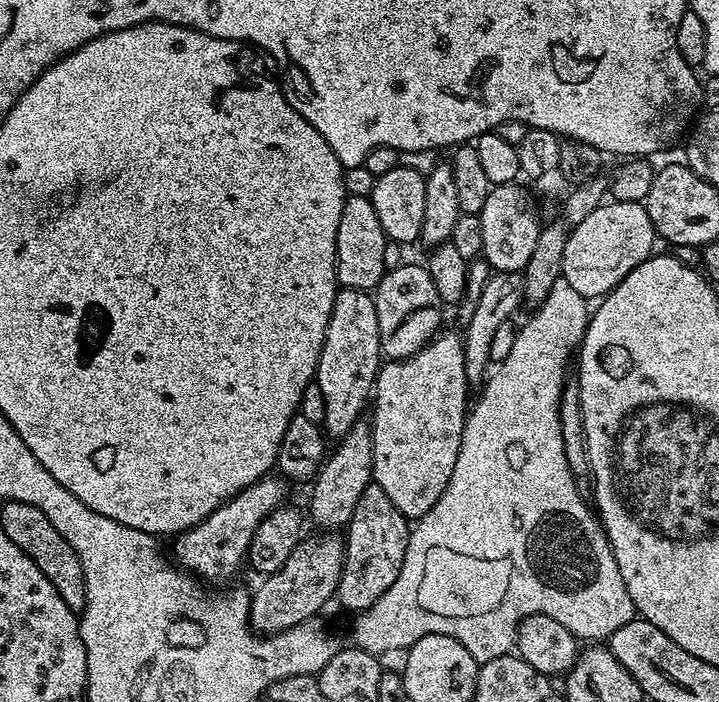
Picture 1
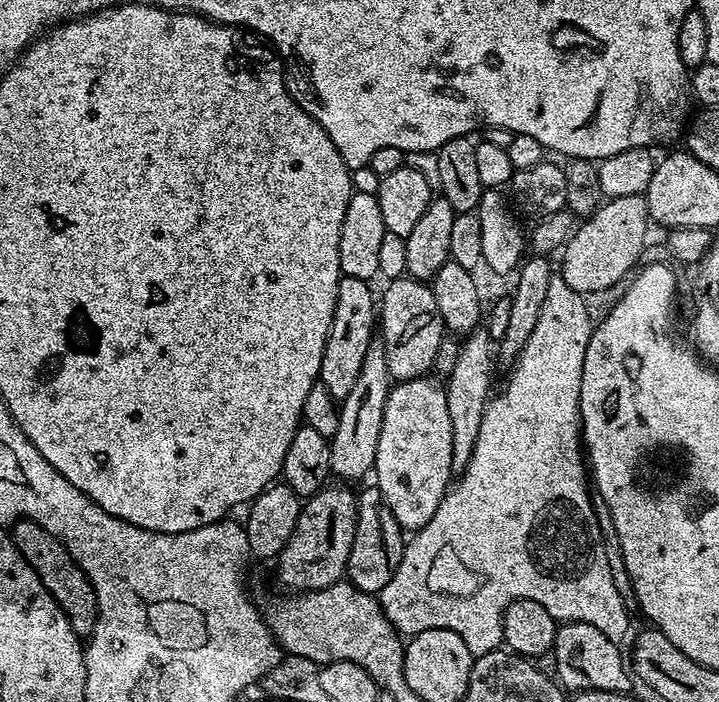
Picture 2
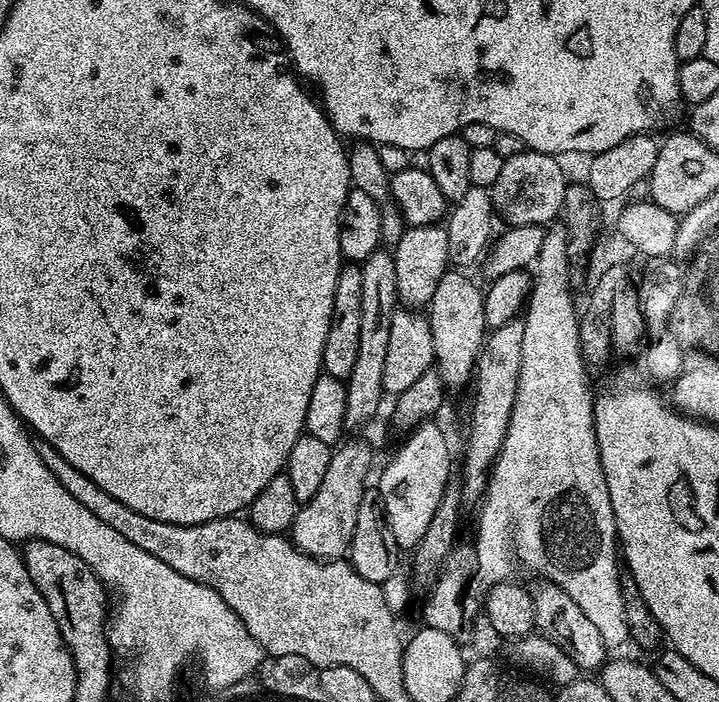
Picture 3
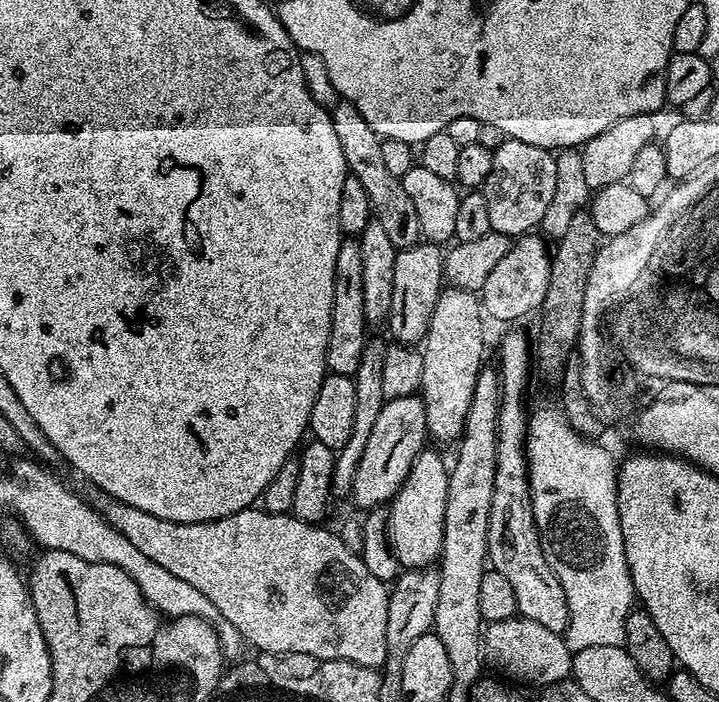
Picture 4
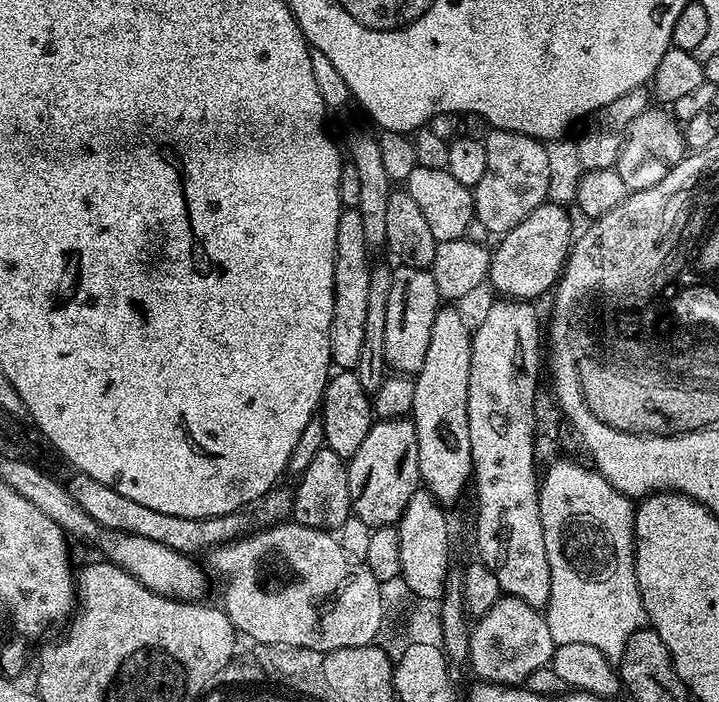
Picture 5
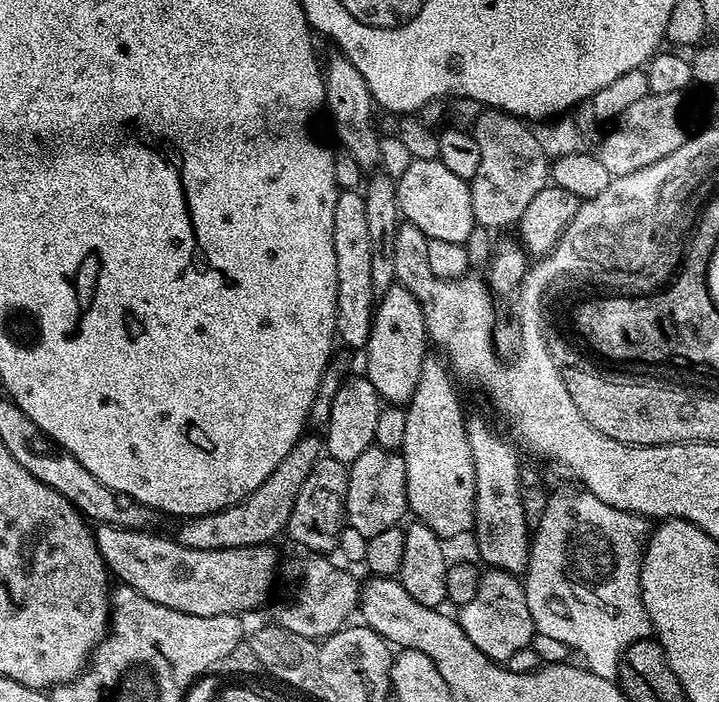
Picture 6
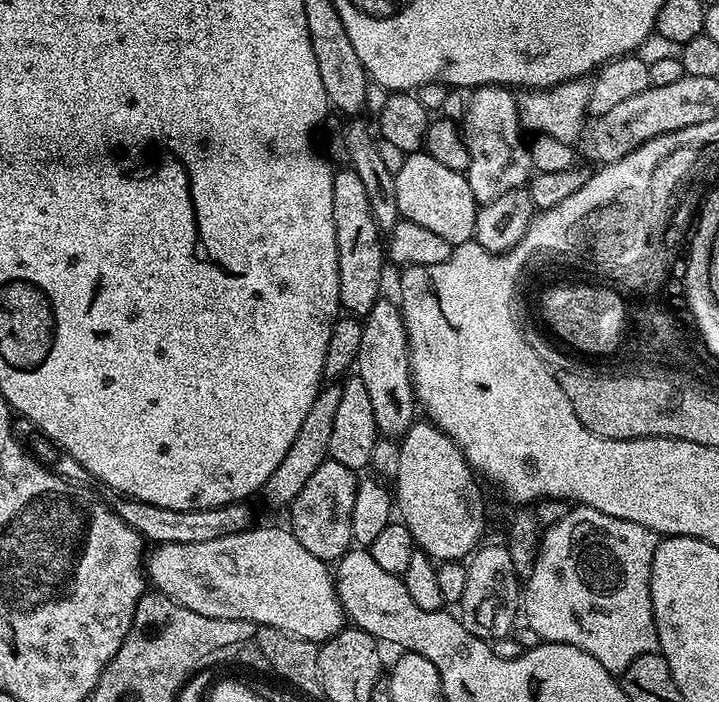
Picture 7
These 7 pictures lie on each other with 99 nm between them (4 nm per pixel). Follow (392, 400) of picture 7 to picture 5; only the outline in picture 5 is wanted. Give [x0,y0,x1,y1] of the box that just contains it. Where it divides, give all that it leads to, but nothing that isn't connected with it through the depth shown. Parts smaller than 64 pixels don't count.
[386,266,441,374]

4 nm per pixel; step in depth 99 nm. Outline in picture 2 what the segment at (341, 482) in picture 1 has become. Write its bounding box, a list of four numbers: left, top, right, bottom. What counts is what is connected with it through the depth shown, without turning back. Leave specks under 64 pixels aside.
[330,338,393,482]

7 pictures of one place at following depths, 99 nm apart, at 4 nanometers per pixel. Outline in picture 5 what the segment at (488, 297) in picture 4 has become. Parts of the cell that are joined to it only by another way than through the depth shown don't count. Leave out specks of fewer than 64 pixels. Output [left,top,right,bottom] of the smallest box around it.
[487,200,574,302]

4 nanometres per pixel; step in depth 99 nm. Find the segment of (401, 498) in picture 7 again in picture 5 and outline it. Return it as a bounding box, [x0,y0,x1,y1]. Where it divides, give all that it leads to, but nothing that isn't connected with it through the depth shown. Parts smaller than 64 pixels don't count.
[410,306,473,506]

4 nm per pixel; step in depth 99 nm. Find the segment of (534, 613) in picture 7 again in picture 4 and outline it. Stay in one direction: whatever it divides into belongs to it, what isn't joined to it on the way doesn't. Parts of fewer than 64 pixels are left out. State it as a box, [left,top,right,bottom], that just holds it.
[528,407,634,653]

